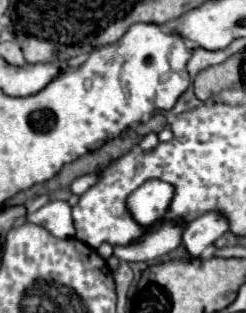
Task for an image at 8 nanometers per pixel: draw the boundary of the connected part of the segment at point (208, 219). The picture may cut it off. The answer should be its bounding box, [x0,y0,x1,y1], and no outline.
[182,212,228,258]

